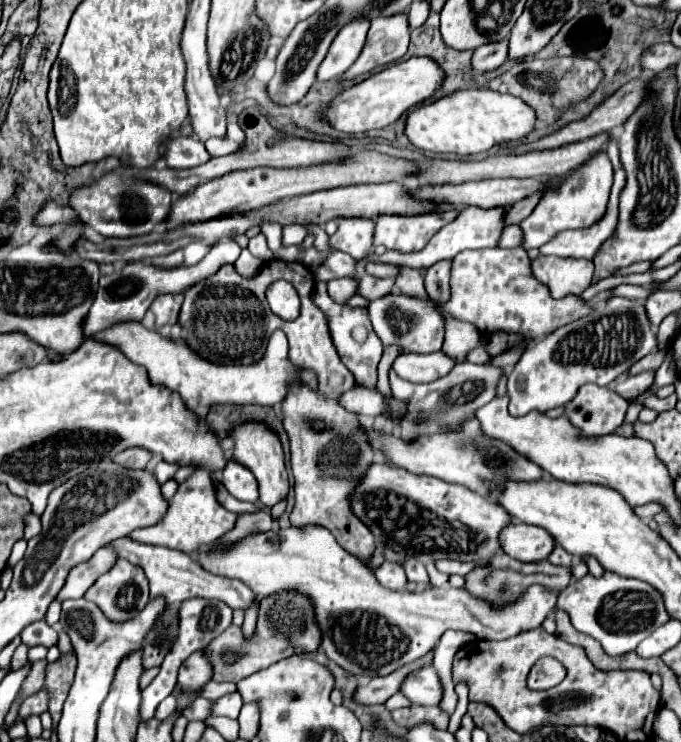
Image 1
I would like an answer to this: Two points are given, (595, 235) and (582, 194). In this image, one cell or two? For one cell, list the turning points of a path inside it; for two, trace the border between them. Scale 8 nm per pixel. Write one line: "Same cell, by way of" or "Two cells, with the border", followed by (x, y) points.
Two cells, with the border (555, 238), (563, 231), (593, 226), (595, 223), (598, 223), (598, 220), (602, 219), (602, 216), (605, 216), (613, 184), (613, 171)

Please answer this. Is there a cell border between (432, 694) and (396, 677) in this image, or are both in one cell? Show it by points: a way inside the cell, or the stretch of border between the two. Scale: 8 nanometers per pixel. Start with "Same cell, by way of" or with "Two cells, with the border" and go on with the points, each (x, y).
Two cells, with the border (401, 692), (403, 681), (406, 680), (406, 678), (409, 676), (409, 673), (415, 672), (417, 671), (417, 669), (423, 668), (424, 666), (433, 665)

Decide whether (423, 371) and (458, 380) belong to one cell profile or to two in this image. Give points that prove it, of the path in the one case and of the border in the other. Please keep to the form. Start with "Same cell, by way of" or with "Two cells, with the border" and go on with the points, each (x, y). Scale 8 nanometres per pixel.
Two cells, with the border (391, 369), (396, 371), (400, 378), (408, 380), (408, 382), (430, 383), (450, 375), (450, 372), (459, 362)

